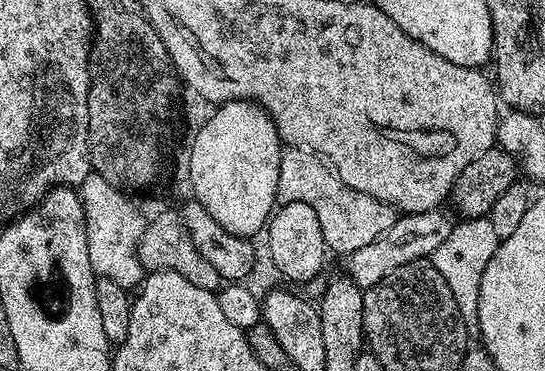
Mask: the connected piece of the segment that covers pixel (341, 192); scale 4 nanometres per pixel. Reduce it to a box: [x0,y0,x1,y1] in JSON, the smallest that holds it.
[276,146,396,257]

